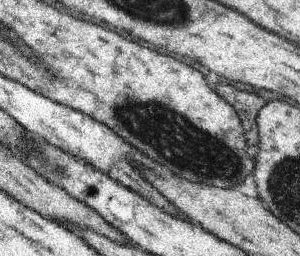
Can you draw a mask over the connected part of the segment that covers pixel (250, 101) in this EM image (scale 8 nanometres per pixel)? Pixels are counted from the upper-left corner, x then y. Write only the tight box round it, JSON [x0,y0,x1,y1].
[216,85,267,151]

